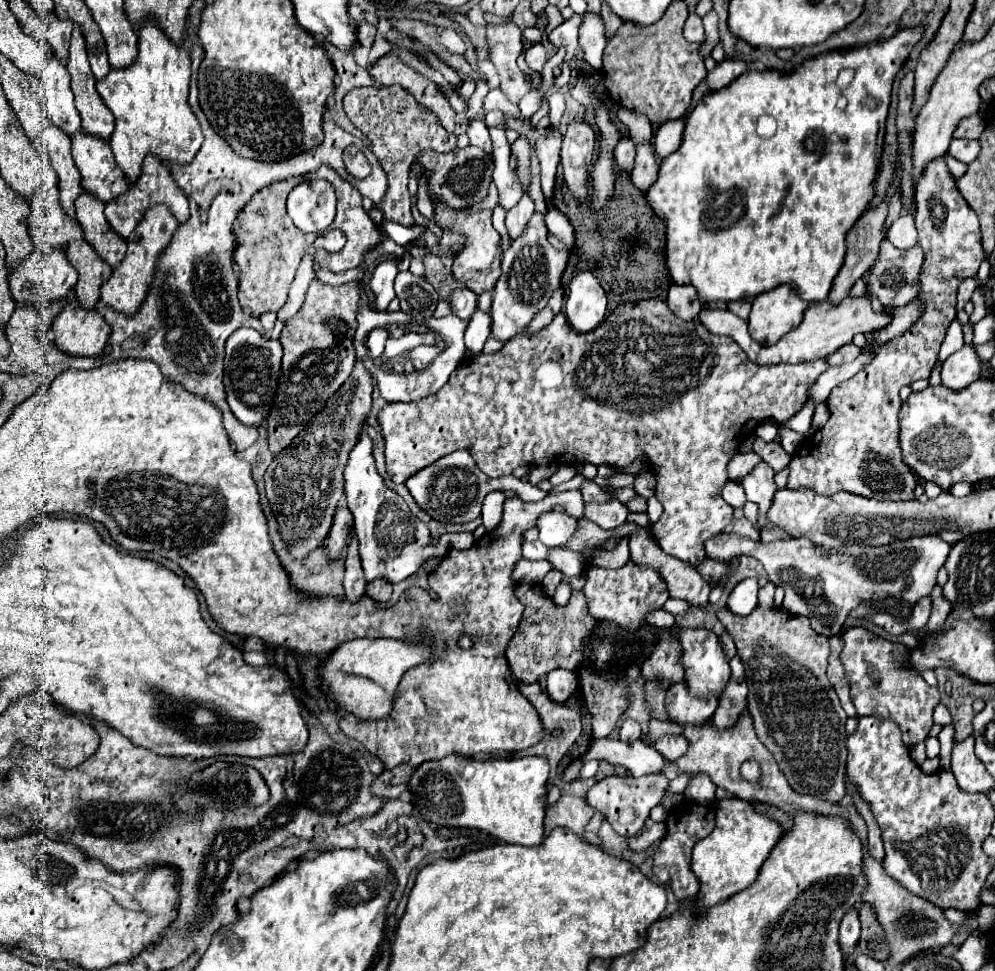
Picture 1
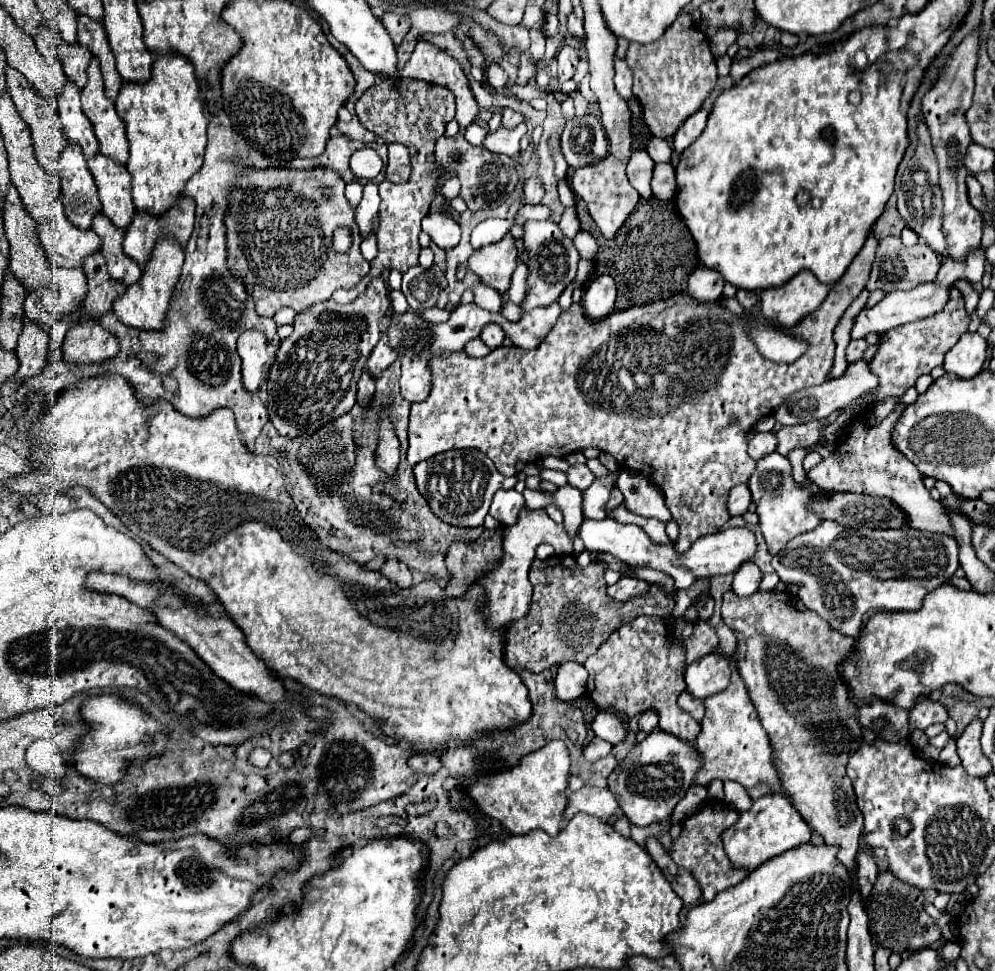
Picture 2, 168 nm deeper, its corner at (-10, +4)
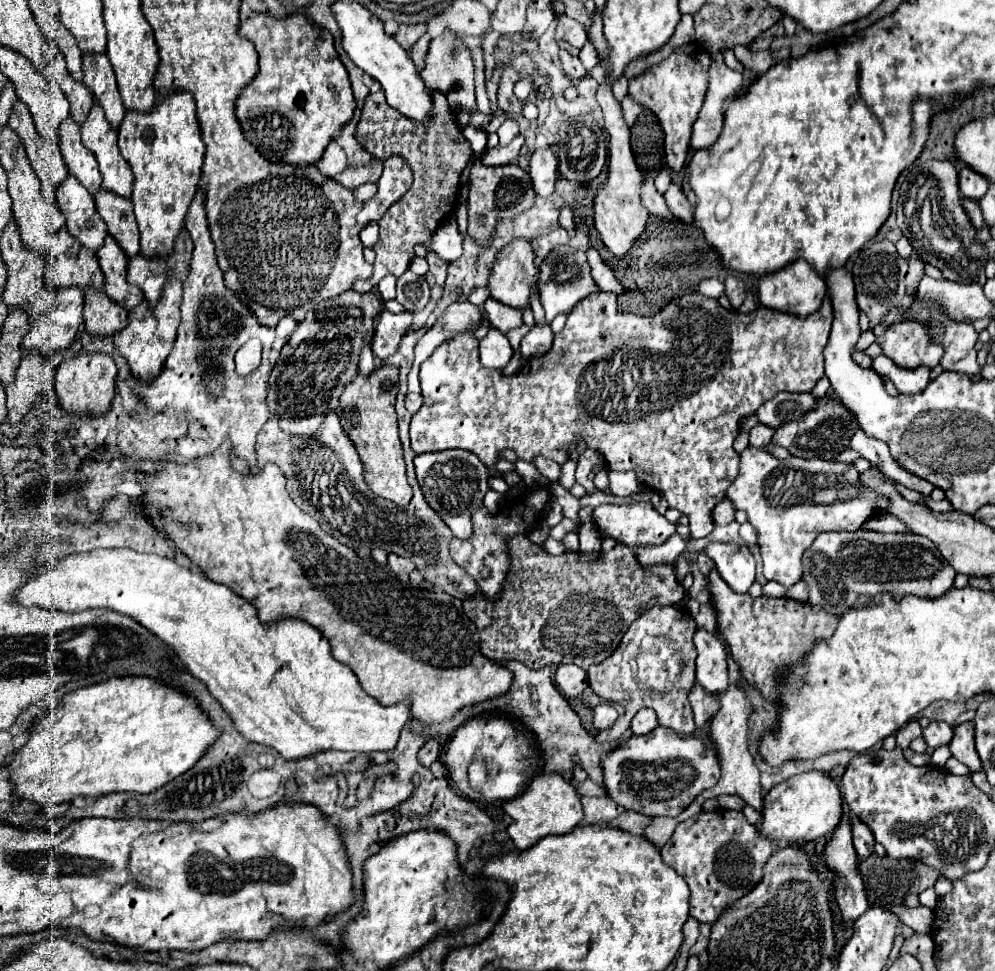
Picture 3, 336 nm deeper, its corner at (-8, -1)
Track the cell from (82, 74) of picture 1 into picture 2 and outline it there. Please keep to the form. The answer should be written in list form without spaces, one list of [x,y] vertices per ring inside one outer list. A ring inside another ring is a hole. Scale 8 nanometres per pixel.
[[[92,57],[88,65],[88,83],[82,89],[82,111],[90,119],[100,151],[120,163],[128,159],[128,139],[126,139],[126,125],[116,115],[114,101],[104,95],[104,81],[100,73],[98,59]]]

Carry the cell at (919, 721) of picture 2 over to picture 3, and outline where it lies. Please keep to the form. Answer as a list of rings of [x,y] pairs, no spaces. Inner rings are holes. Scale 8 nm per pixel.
[[[930,722],[930,726],[924,728],[924,740],[930,748],[946,746],[952,740],[952,728],[944,722]]]

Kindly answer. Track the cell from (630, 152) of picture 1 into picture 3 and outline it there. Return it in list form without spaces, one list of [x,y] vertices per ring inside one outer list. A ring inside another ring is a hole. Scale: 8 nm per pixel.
[[[644,174],[644,182],[642,182],[642,204],[648,208],[650,214],[660,216],[664,222],[672,222],[676,220],[676,216],[670,212],[670,208],[664,202],[664,196],[658,194],[658,190],[654,188],[654,178],[652,174]]]

